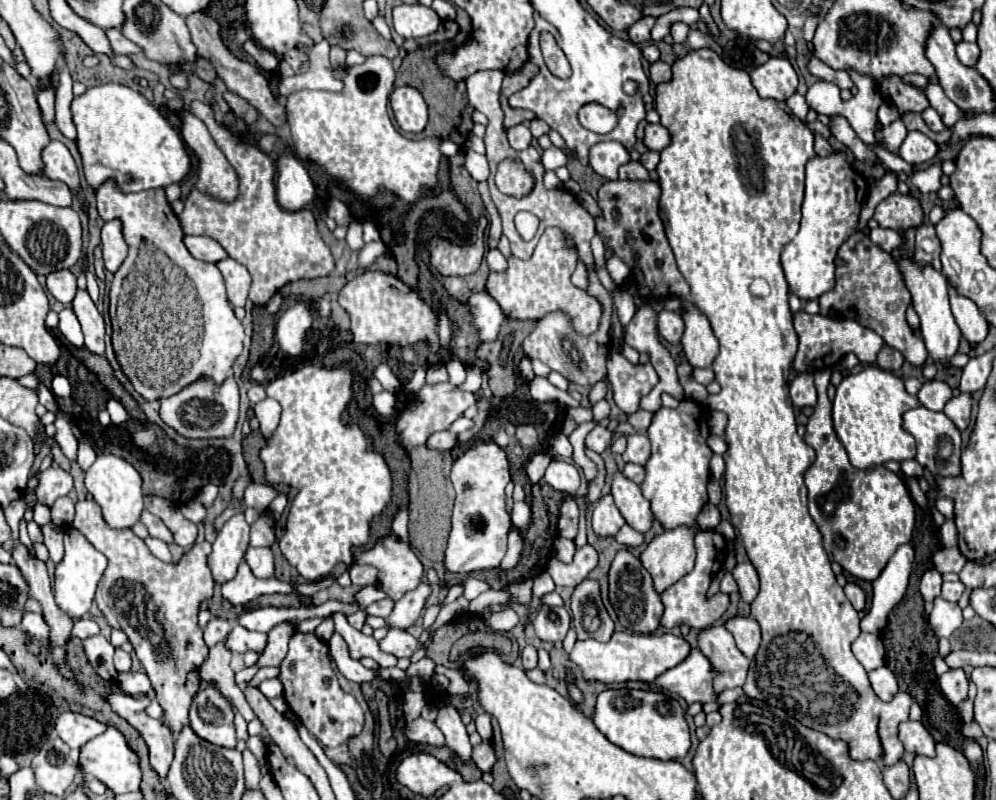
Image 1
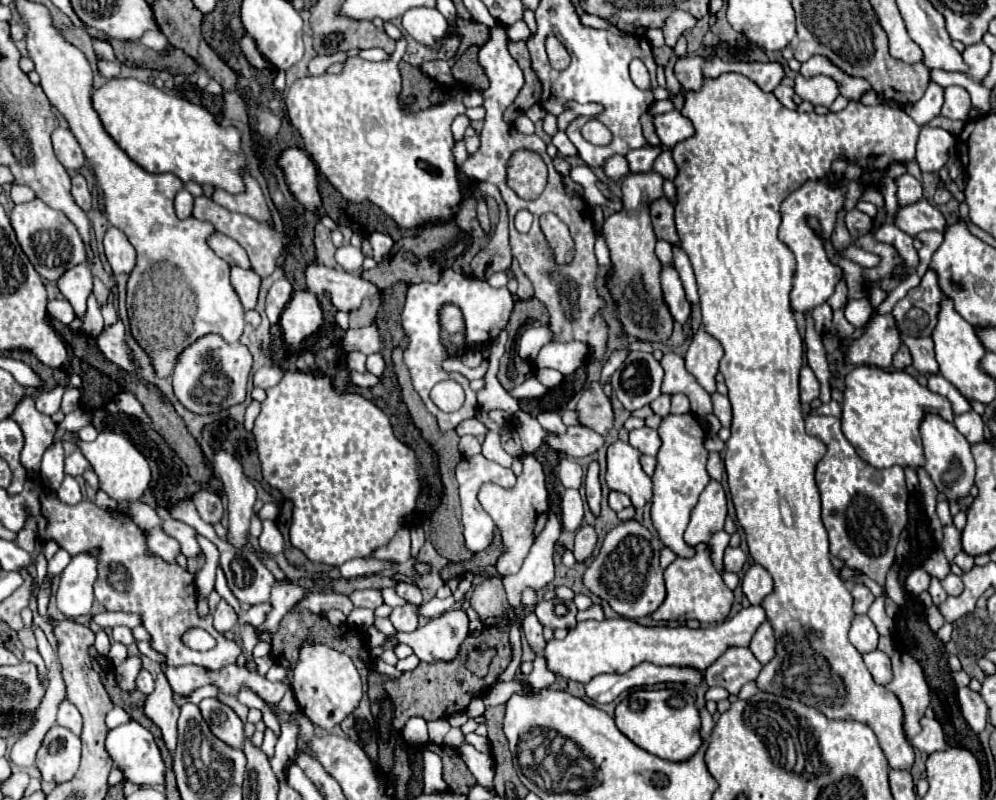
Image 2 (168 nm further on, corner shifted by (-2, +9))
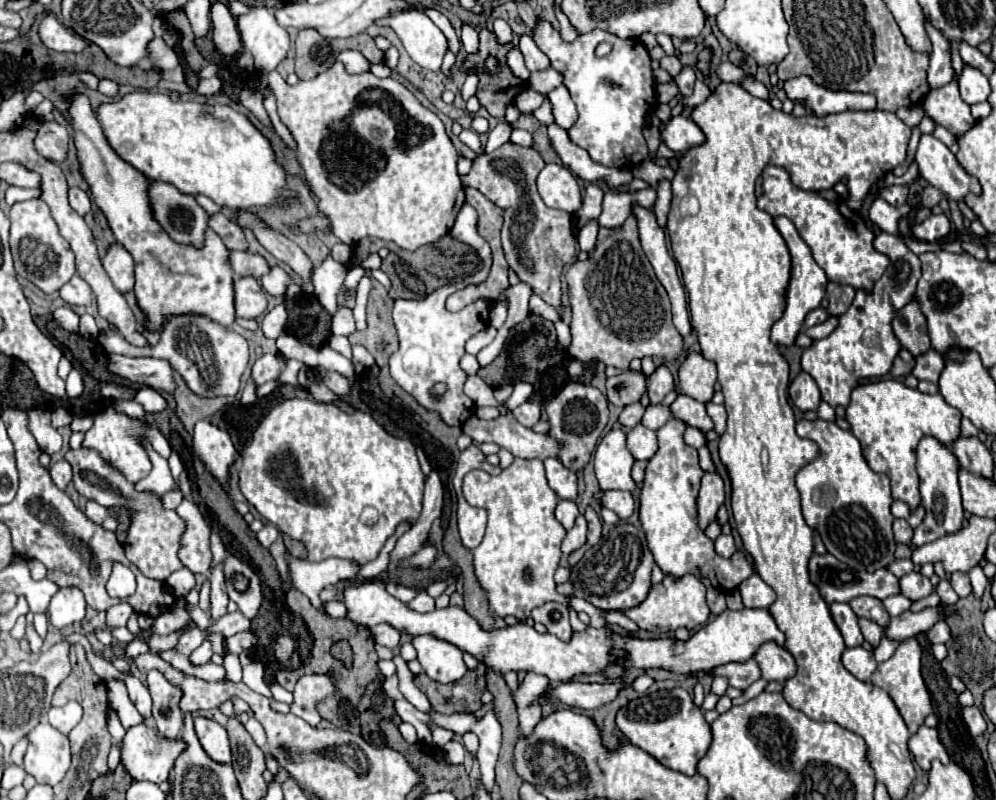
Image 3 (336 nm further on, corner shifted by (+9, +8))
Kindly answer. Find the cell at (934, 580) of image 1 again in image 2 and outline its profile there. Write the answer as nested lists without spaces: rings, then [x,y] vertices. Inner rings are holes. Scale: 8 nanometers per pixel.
[[[917,568],[917,570],[913,570],[913,572],[905,578],[905,592],[917,596],[917,594],[921,594],[923,590],[927,590],[929,580],[931,580],[931,576],[929,576],[923,568]]]

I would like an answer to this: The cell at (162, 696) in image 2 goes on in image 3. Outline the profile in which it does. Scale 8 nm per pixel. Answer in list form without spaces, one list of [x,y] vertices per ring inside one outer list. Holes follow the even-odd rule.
[[[160,671],[148,673],[148,691],[152,695],[152,717],[158,733],[166,739],[174,739],[182,729],[182,711],[178,707],[180,691],[164,679]]]

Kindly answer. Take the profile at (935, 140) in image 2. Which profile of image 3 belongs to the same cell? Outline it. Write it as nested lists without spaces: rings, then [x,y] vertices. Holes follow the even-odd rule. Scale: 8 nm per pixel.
[[[934,135],[920,137],[918,149],[916,149],[916,163],[918,163],[920,177],[924,177],[930,185],[938,187],[954,201],[964,199],[968,191],[980,193],[976,179],[964,173],[964,169],[958,165],[950,149]]]

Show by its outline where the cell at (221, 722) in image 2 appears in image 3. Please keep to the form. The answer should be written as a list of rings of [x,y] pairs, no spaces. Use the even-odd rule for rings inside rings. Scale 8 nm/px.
[[[196,717],[194,727],[204,751],[218,763],[230,763],[230,739],[226,729],[206,717]]]

